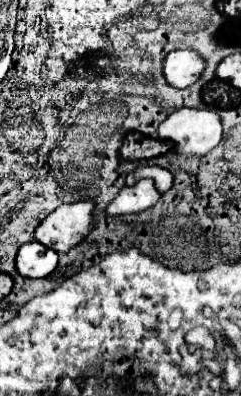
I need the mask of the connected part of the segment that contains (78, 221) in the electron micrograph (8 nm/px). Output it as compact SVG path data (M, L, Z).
M93 200L59 206L37 226L35 240L53 248L57 254L65 254L73 244L79 244L89 234L93 206Z

